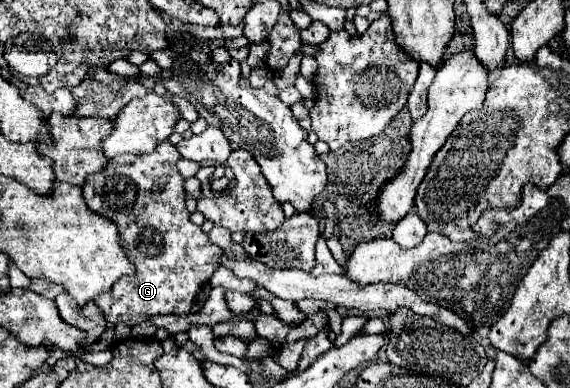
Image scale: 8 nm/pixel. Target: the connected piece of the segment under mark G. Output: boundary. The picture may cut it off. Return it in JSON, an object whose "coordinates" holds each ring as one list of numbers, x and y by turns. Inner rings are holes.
{"coordinates":[[170,141,158,143,154,153,144,155,118,155,108,161,104,169,98,173,88,175,82,191,86,205,96,211,98,215,104,215,106,219,112,219,118,227,120,245,124,247,124,253,128,255,130,263,134,263,136,273,124,277,124,283,114,283,112,289,104,295,98,295,94,303,104,313,104,319,112,325,126,323,136,325,142,323,148,315,190,315,194,299,198,291,210,281,212,273,220,267,220,247,210,243,208,233,202,231,202,227,194,225,190,221,190,211,186,209,186,191,184,191,184,177,180,175,176,163,180,155,176,147]]}

